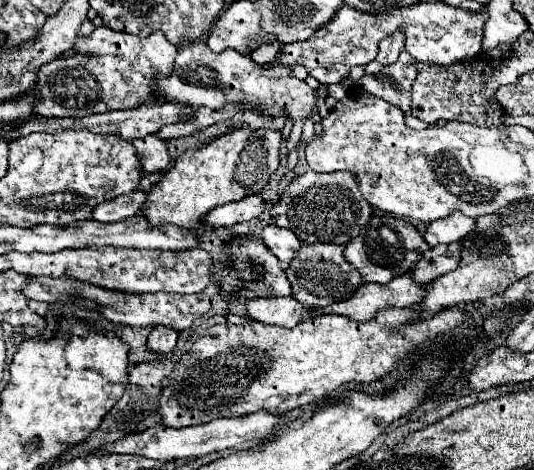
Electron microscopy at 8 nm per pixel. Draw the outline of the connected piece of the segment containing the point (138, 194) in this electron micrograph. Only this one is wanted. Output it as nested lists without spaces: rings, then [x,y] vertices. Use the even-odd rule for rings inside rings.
[[[134,191],[128,195],[120,195],[112,201],[104,201],[104,205],[96,205],[96,209],[92,209],[92,219],[100,223],[114,223],[114,221],[130,219],[144,205],[146,197],[148,195],[142,191]]]

